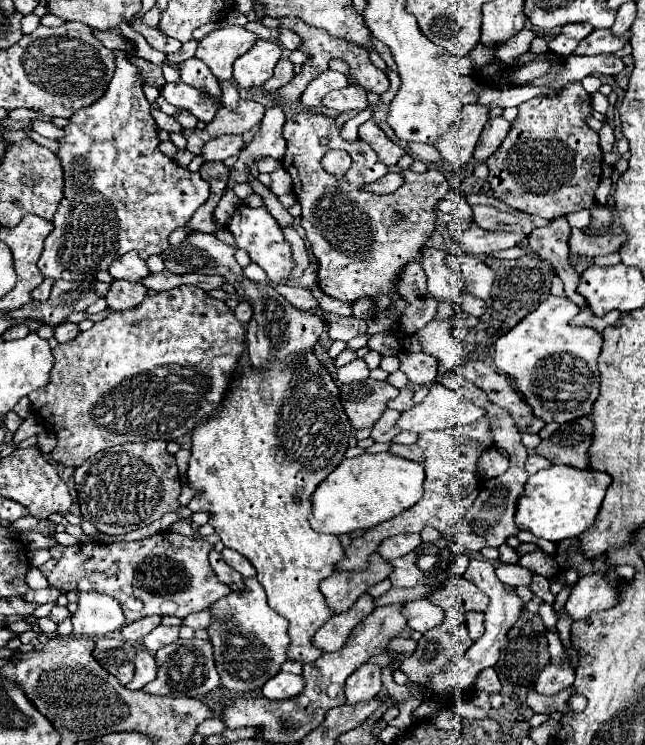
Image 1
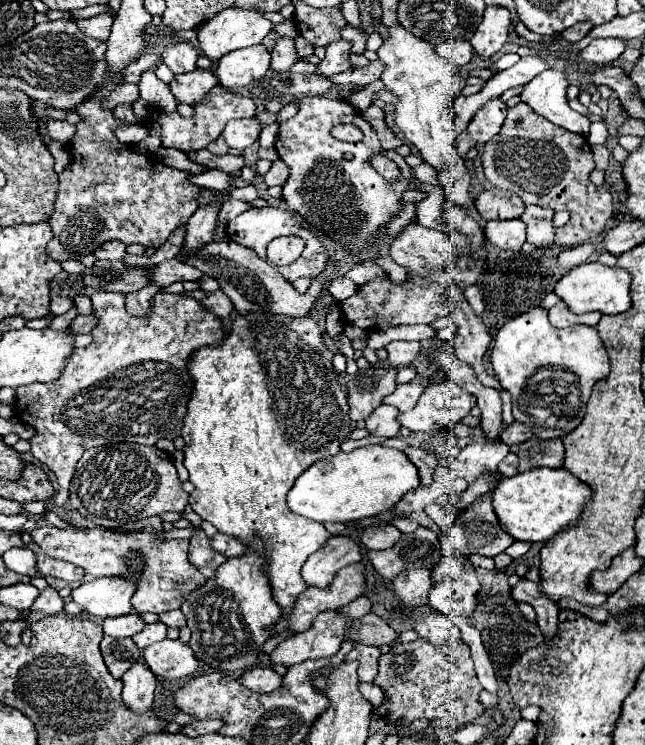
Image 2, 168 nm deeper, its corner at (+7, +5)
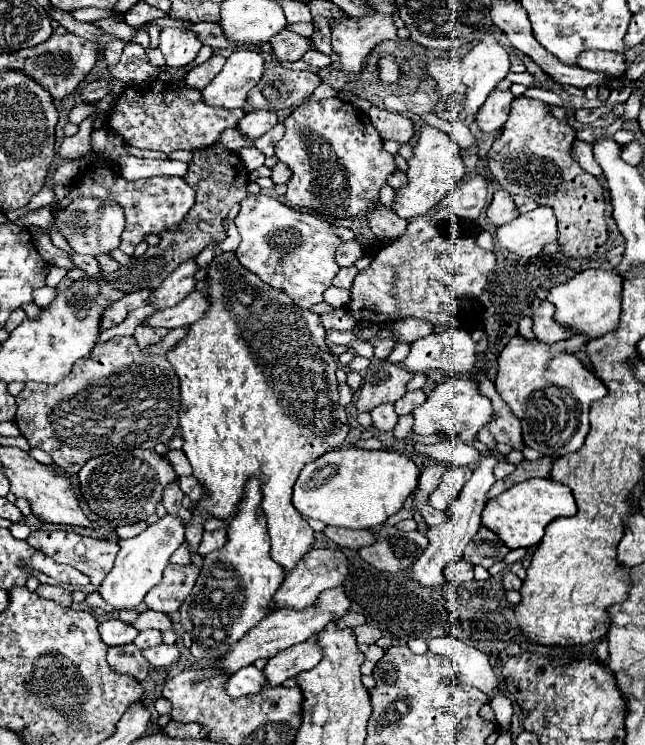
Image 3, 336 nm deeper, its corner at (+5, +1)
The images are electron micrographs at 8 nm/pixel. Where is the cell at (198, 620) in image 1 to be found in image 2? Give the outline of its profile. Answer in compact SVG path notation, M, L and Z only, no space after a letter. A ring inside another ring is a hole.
M170 610L170 612L160 614L160 622L164 622L166 626L182 628L182 626L186 626L186 616L182 614L182 610Z

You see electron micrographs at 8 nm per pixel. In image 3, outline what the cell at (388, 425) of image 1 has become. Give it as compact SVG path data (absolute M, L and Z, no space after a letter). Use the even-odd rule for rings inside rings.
M392 402L380 404L370 414L372 414L372 426L376 430L382 430L382 432L390 432L398 422L398 414L394 412L394 404Z

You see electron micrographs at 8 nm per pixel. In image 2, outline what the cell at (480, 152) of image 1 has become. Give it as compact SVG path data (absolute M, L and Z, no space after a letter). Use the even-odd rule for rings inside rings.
M500 98L490 100L490 104L484 104L480 112L476 112L474 120L468 124L468 136L476 146L486 144L500 132L504 118L506 118L506 104Z

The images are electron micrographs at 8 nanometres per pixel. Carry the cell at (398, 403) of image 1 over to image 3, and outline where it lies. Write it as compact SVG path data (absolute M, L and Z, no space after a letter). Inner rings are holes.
M414 390L414 392L406 392L398 402L396 402L396 414L404 416L410 414L416 406L426 402L426 394L422 390Z

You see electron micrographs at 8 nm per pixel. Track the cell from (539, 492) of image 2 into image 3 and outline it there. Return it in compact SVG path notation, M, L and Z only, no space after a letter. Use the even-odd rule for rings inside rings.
M532 478L488 500L482 512L482 526L498 534L498 538L510 550L530 548L542 540L544 528L550 524L550 520L560 516L574 516L574 512L576 512L576 504L574 504L574 496L570 488L564 488L564 484L556 484L550 478Z

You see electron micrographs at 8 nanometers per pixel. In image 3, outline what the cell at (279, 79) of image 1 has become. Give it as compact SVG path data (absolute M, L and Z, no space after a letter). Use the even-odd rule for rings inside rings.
M280 30L276 36L272 36L272 48L274 48L274 54L282 60L282 62L294 62L294 60L300 60L308 50L310 50L310 40L296 34L296 32L290 32L290 30Z

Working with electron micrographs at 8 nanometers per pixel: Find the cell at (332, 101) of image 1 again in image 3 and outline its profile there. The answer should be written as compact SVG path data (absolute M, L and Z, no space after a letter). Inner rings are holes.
M282 66L266 68L258 86L248 94L248 106L266 110L296 108L312 96L320 82L322 80L308 70L298 72Z

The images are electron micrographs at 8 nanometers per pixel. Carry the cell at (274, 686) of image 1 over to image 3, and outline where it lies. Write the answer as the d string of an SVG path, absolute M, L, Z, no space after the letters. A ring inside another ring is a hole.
M244 666L238 672L230 674L226 680L226 694L228 696L250 696L264 690L264 674L254 666Z

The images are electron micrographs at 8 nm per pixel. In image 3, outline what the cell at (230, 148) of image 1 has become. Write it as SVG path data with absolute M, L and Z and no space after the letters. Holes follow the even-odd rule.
M252 110L238 122L238 128L240 128L242 134L256 140L264 132L268 132L272 126L276 126L276 122L278 122L276 112L272 112L272 110Z

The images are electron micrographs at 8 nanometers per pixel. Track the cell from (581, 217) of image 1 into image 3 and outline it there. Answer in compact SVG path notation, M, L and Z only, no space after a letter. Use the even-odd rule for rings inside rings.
M540 206L520 218L498 226L498 244L516 256L532 258L558 238L558 218L550 206Z

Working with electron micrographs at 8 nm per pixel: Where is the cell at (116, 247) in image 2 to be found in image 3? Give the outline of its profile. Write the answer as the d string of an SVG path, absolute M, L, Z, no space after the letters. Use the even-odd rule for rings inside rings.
M76 196L68 206L54 214L54 228L68 240L70 248L78 254L108 254L120 246L120 234L124 230L124 212L120 204L100 198Z

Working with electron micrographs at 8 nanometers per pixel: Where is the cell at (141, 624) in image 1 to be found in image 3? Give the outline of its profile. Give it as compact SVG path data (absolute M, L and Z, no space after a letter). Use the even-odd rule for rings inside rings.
M118 618L102 622L98 626L98 632L100 632L100 638L106 646L122 646L122 644L134 642L134 636L138 636L136 628L132 628L130 624L122 622Z

